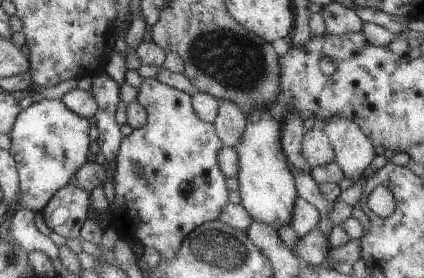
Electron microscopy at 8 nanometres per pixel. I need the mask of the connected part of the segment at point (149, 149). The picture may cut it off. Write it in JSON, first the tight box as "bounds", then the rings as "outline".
{"bounds":[113,78,229,260],"outline":[[[144,78],[137,101],[146,108],[147,124],[122,138],[114,179],[113,223],[121,233],[120,238],[135,239],[143,247],[152,246],[161,258],[172,260],[180,250],[184,238],[204,222],[219,219],[222,208],[229,204],[227,177],[218,165],[218,152],[224,148],[214,124],[200,119],[192,106],[192,97],[162,84],[158,78]]]}

